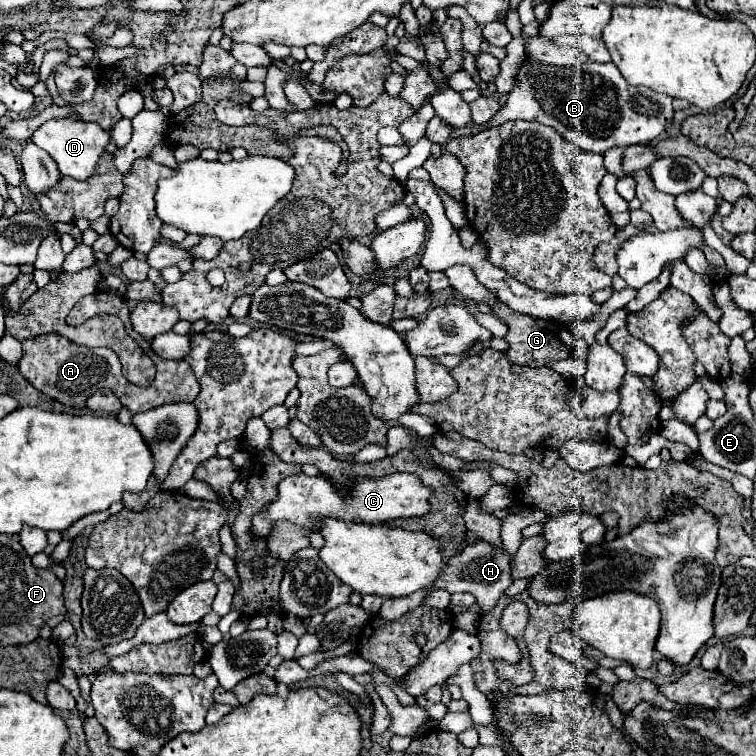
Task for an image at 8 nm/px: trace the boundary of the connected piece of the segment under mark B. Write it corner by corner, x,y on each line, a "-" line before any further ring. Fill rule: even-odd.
523,62
515,84
507,104
491,118
495,126
501,126
507,120
537,120
589,152
603,154
615,146
627,148
651,142
665,132
665,126
673,118
673,98
649,88
633,88
613,62
587,62
579,68
-
639,96
643,98
643,106
639,104

